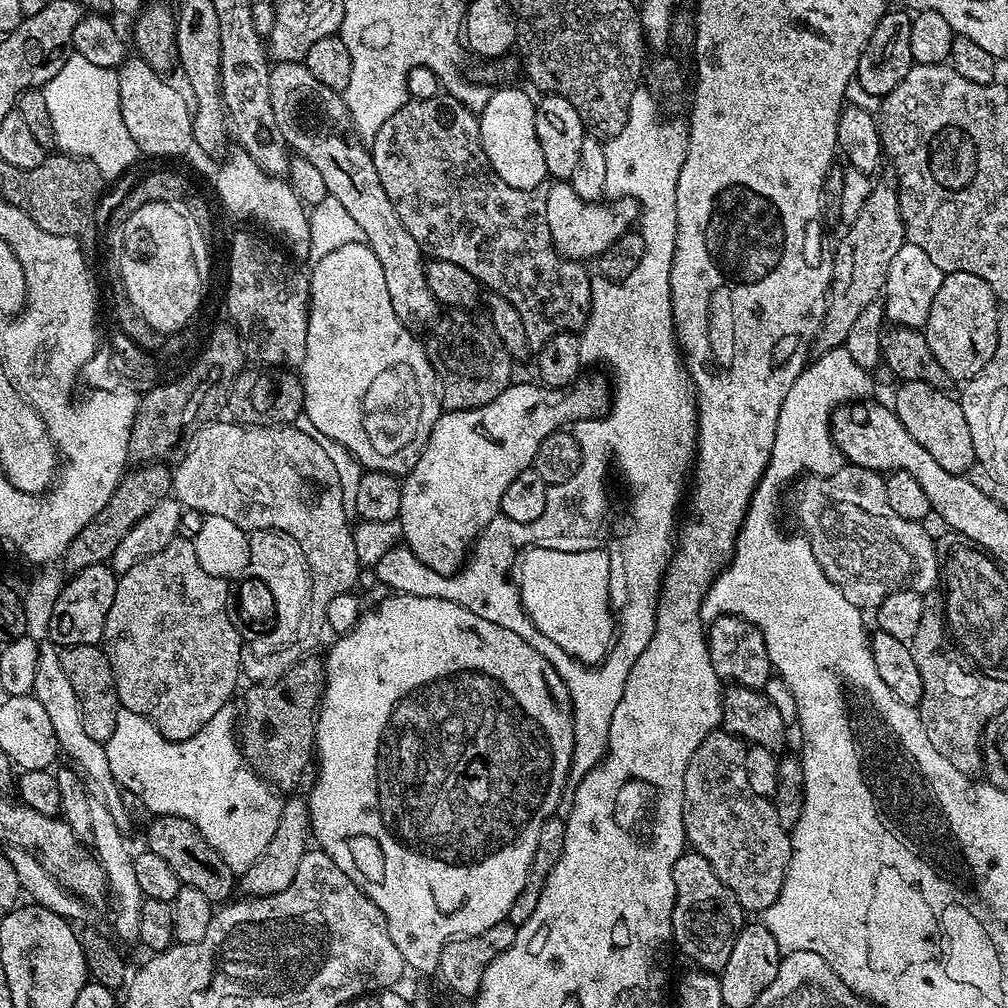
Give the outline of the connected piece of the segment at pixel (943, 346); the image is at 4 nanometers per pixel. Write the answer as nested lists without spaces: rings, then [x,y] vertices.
[[[950,272],[945,275],[930,312],[922,325],[928,348],[934,358],[947,370],[953,381],[968,381],[976,376],[994,358],[998,346],[998,318],[1002,311],[994,290],[982,278],[965,272]]]

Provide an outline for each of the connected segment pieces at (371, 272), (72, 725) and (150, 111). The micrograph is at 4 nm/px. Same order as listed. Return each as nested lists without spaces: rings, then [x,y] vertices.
[[[344,244],[317,262],[310,279],[306,354],[302,365],[303,415],[306,420],[308,416],[313,424],[311,427],[325,441],[330,442],[334,436],[348,436],[348,444],[343,451],[354,457],[361,450],[360,424],[364,424],[364,404],[368,404],[368,443],[370,448],[388,452],[388,456],[378,458],[369,451],[360,464],[365,469],[388,472],[397,478],[407,476],[416,465],[416,457],[442,414],[437,369],[433,361],[432,364],[428,361],[423,346],[408,332],[411,331],[394,314],[394,306],[386,290],[386,278],[382,274],[382,262],[374,258],[374,250],[370,250],[367,244]]]
[[[48,642],[41,643],[39,650],[38,670],[34,670],[34,686],[31,695],[35,696],[39,705],[46,710],[47,717],[50,718],[51,725],[54,726],[54,734],[57,735],[59,751],[74,760],[72,762],[82,773],[87,787],[104,801],[104,805],[108,807],[111,817],[114,818],[114,822],[118,822],[120,829],[127,829],[128,812],[124,809],[123,800],[125,797],[110,770],[107,747],[94,742],[94,738],[90,738],[90,734],[86,734],[86,729],[82,726],[82,710],[78,706],[78,698],[74,695],[74,689],[70,686],[70,678],[66,678],[66,670],[62,670],[60,652]]]
[[[139,58],[125,59],[118,69],[120,78],[120,110],[127,130],[134,130],[140,138],[134,138],[137,149],[147,157],[153,158],[161,152],[183,152],[188,144],[188,122],[192,119],[192,108],[187,97],[172,84],[164,81],[165,77],[157,72],[152,65]]]

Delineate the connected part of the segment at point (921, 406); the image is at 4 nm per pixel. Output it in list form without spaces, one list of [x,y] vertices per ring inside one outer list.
[[[905,380],[899,386],[894,411],[902,426],[910,430],[910,438],[914,438],[922,450],[928,451],[930,458],[934,458],[942,470],[950,470],[950,474],[955,476],[965,475],[977,463],[977,458],[974,442],[970,438],[970,426],[966,426],[966,414],[962,414],[959,399],[917,380]]]

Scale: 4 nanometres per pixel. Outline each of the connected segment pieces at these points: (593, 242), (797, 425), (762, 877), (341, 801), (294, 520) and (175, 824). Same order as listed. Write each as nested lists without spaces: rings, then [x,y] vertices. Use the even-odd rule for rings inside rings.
[[[556,182],[548,189],[546,198],[546,226],[550,226],[552,246],[560,253],[561,257],[569,260],[588,262],[588,259],[599,257],[601,252],[607,250],[618,237],[624,235],[637,223],[640,215],[640,205],[631,198],[616,198],[607,208],[604,202],[589,202],[583,200],[578,194],[574,194],[571,183]]]
[[[843,346],[830,348],[821,351],[821,356],[811,361],[805,367],[804,373],[788,387],[786,398],[780,407],[778,420],[776,422],[776,433],[774,434],[774,444],[772,446],[772,459],[770,461],[773,469],[777,468],[784,476],[796,476],[803,468],[809,468],[812,476],[829,476],[838,469],[845,467],[846,461],[836,448],[836,443],[832,440],[832,411],[839,404],[846,404],[862,400],[873,395],[872,375],[867,368],[863,368],[854,357],[847,352]]]
[[[725,730],[712,732],[698,746],[698,750],[694,750],[694,754],[684,771],[684,839],[690,845],[691,851],[702,854],[702,858],[706,858],[706,862],[710,862],[710,866],[714,866],[714,874],[718,874],[720,881],[736,895],[736,901],[740,903],[741,909],[745,913],[751,914],[751,912],[756,912],[756,914],[760,914],[780,896],[782,882],[784,881],[784,871],[788,869],[790,840],[787,835],[775,836],[772,833],[772,831],[777,831],[780,828],[776,811],[772,809],[771,803],[765,797],[756,796],[754,790],[750,790],[750,782],[746,782],[745,751],[745,741]]]
[[[388,594],[388,597],[386,597],[386,598],[385,598],[385,600],[384,600],[384,601],[382,601],[382,602],[381,602],[381,604],[380,604],[380,605],[378,605],[378,606],[377,606],[377,608],[376,608],[376,609],[374,609],[374,610],[373,610],[373,612],[368,612],[368,613],[366,613],[366,614],[365,614],[365,616],[364,616],[364,617],[362,617],[362,618],[361,618],[361,620],[360,620],[360,621],[358,621],[358,622],[357,622],[357,624],[356,624],[356,625],[354,625],[354,626],[353,626],[353,628],[352,628],[352,632],[348,632],[348,633],[346,633],[346,634],[345,634],[345,636],[344,636],[344,637],[342,637],[342,638],[341,638],[341,640],[340,640],[340,641],[338,641],[338,642],[337,642],[337,644],[336,644],[336,645],[334,645],[334,646],[333,646],[333,648],[332,648],[332,649],[330,649],[330,650],[329,650],[329,652],[328,652],[328,656],[327,656],[327,655],[326,655],[326,659],[325,659],[325,660],[324,660],[324,695],[323,695],[323,696],[321,696],[321,698],[320,698],[320,715],[319,715],[319,716],[317,716],[317,717],[316,717],[316,746],[315,746],[315,749],[314,749],[314,756],[315,756],[315,759],[316,759],[316,760],[317,760],[317,761],[318,761],[318,764],[319,764],[319,760],[320,760],[320,773],[318,773],[318,774],[317,774],[317,776],[316,776],[316,781],[314,781],[314,782],[313,782],[313,784],[312,784],[312,793],[310,793],[310,794],[309,794],[309,793],[307,793],[307,796],[306,796],[306,799],[307,799],[307,801],[308,801],[308,823],[309,823],[309,825],[310,825],[310,832],[311,832],[311,835],[312,835],[312,836],[313,836],[313,837],[314,837],[314,840],[315,840],[315,843],[316,843],[316,840],[317,840],[317,842],[318,842],[318,843],[320,843],[320,844],[317,844],[317,845],[318,845],[318,848],[319,848],[319,851],[321,851],[321,852],[324,852],[324,853],[325,853],[325,854],[326,854],[326,855],[327,855],[327,856],[329,856],[329,858],[331,858],[331,860],[335,860],[335,862],[336,862],[336,865],[337,865],[337,866],[338,866],[338,870],[342,870],[342,874],[346,874],[346,878],[350,878],[350,879],[351,879],[351,880],[352,880],[352,881],[353,881],[353,882],[354,882],[354,886],[358,886],[358,887],[359,887],[359,888],[361,888],[361,889],[362,889],[362,891],[363,891],[363,892],[364,892],[364,896],[365,896],[365,897],[366,897],[366,898],[370,898],[370,902],[374,902],[374,906],[378,906],[378,910],[382,910],[382,914],[383,914],[383,915],[384,915],[384,916],[385,916],[385,917],[386,917],[386,919],[387,919],[387,920],[388,920],[388,928],[389,928],[389,930],[391,930],[391,931],[392,931],[392,937],[393,937],[393,938],[394,938],[394,946],[398,946],[398,954],[402,954],[402,958],[403,958],[403,959],[404,959],[404,962],[405,962],[405,965],[407,965],[407,967],[408,967],[408,968],[409,968],[409,969],[411,969],[411,971],[412,971],[412,968],[413,968],[413,970],[414,970],[414,971],[416,971],[416,972],[432,972],[432,973],[435,973],[435,972],[436,972],[436,971],[437,971],[437,969],[439,969],[439,967],[440,967],[440,955],[441,955],[441,954],[442,954],[442,946],[443,946],[443,945],[444,945],[444,943],[445,943],[445,942],[447,942],[447,940],[450,940],[450,939],[453,939],[453,938],[455,938],[455,937],[458,937],[458,936],[462,936],[462,935],[466,935],[466,936],[469,936],[469,935],[470,935],[470,934],[482,934],[482,930],[488,930],[488,929],[489,929],[489,928],[490,928],[490,926],[494,926],[494,925],[495,925],[495,924],[497,924],[497,923],[498,923],[498,922],[502,922],[502,921],[503,921],[503,920],[505,920],[505,919],[506,919],[506,917],[507,917],[507,915],[508,915],[508,911],[509,911],[509,910],[510,910],[510,906],[514,906],[514,902],[515,902],[515,901],[516,901],[516,899],[517,899],[517,898],[518,898],[518,894],[519,894],[519,893],[520,893],[520,891],[521,891],[521,890],[523,890],[523,889],[524,889],[524,887],[525,887],[525,886],[526,886],[526,882],[527,882],[527,881],[528,881],[528,871],[529,871],[529,870],[530,870],[530,866],[531,866],[531,865],[532,865],[532,859],[533,859],[533,858],[534,858],[534,850],[535,850],[535,849],[536,849],[536,843],[537,843],[537,842],[538,842],[538,834],[537,834],[537,833],[536,833],[536,831],[535,831],[535,830],[534,830],[534,822],[536,822],[536,821],[539,821],[539,820],[540,820],[540,819],[541,819],[541,816],[542,816],[542,813],[540,813],[540,807],[542,807],[542,806],[543,806],[543,804],[544,804],[544,799],[546,799],[546,798],[547,798],[547,796],[548,796],[548,791],[550,791],[550,790],[551,790],[551,788],[552,788],[552,779],[554,779],[554,778],[555,778],[555,776],[561,776],[561,777],[563,777],[563,776],[564,776],[564,775],[565,775],[565,773],[567,773],[567,771],[568,771],[568,769],[569,769],[569,768],[571,768],[571,766],[572,766],[572,747],[573,747],[573,746],[574,746],[574,734],[573,734],[573,733],[572,733],[572,713],[571,713],[571,711],[569,711],[569,709],[568,709],[568,708],[567,708],[567,707],[564,707],[564,708],[559,708],[559,706],[558,706],[558,705],[556,705],[556,700],[555,700],[555,698],[554,698],[554,697],[552,697],[552,688],[551,688],[551,686],[550,686],[550,685],[548,685],[548,676],[549,676],[549,680],[550,680],[550,672],[549,672],[549,669],[548,669],[548,668],[547,668],[547,667],[546,667],[546,665],[545,665],[545,662],[544,662],[544,658],[543,658],[543,655],[542,655],[542,652],[541,652],[541,649],[540,649],[540,648],[535,648],[535,647],[534,647],[534,646],[530,646],[530,645],[529,645],[529,644],[527,644],[527,643],[526,643],[526,642],[522,642],[522,638],[518,638],[518,634],[517,634],[517,633],[516,633],[516,632],[515,632],[515,631],[514,631],[514,630],[506,630],[506,629],[505,629],[505,628],[503,628],[503,627],[502,627],[502,626],[498,626],[498,625],[497,625],[497,624],[495,624],[495,623],[494,623],[494,622],[486,622],[486,618],[478,618],[478,614],[474,614],[474,613],[473,613],[473,612],[471,612],[471,611],[470,611],[470,610],[466,610],[466,609],[465,609],[465,608],[464,608],[464,607],[462,607],[462,605],[460,605],[460,604],[455,604],[455,603],[454,603],[454,602],[450,602],[450,601],[449,601],[449,600],[443,600],[443,599],[442,599],[442,598],[418,598],[418,597],[417,597],[417,596],[402,596],[402,595],[399,595],[399,594]]]
[[[223,419],[206,423],[189,435],[186,447],[175,465],[177,468],[172,472],[173,497],[185,509],[192,509],[204,516],[221,515],[236,524],[247,520],[268,520],[268,530],[280,524],[280,532],[295,540],[304,540],[301,548],[308,548],[304,561],[318,583],[320,597],[335,601],[343,592],[350,591],[362,572],[362,565],[354,550],[354,528],[351,523],[348,525],[350,512],[348,508],[344,509],[340,476],[336,473],[335,462],[323,448],[325,445],[311,431],[299,432],[296,426],[271,428]],[[249,508],[268,508],[268,512],[248,512]]]
[[[156,816],[153,824],[148,828],[148,846],[147,851],[166,862],[174,874],[180,879],[181,885],[193,887],[200,890],[210,901],[219,902],[231,894],[232,888],[237,887],[237,877],[222,862],[218,850],[202,838],[202,834],[186,818],[177,816]]]

